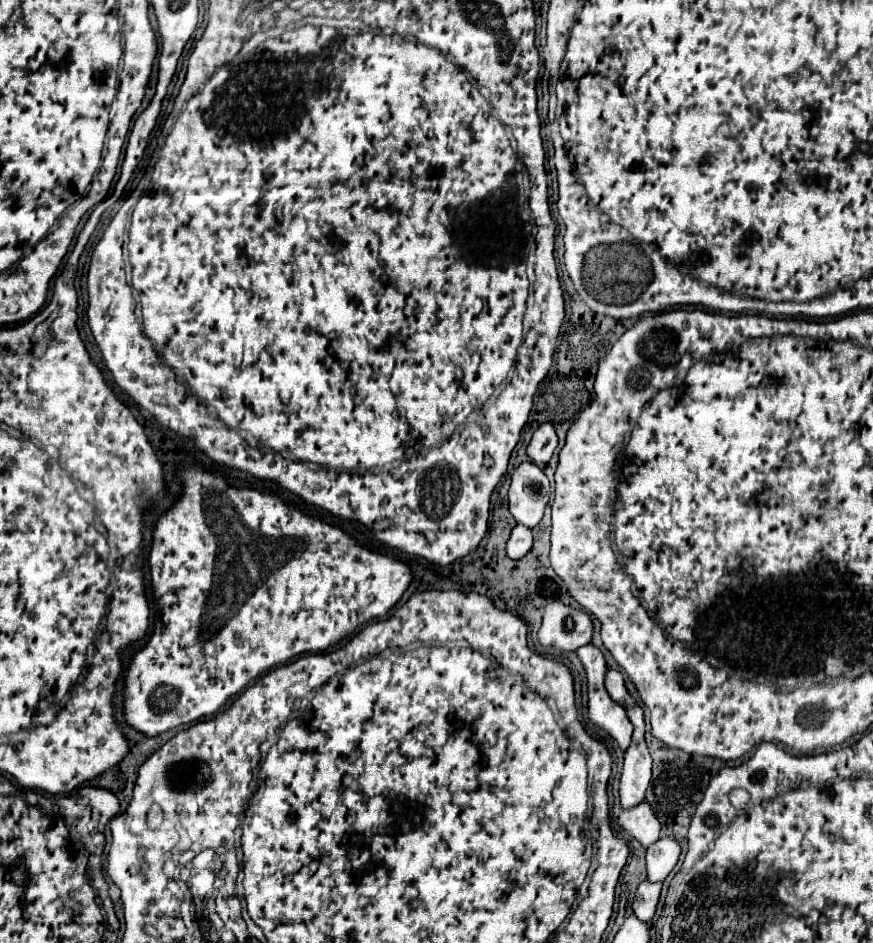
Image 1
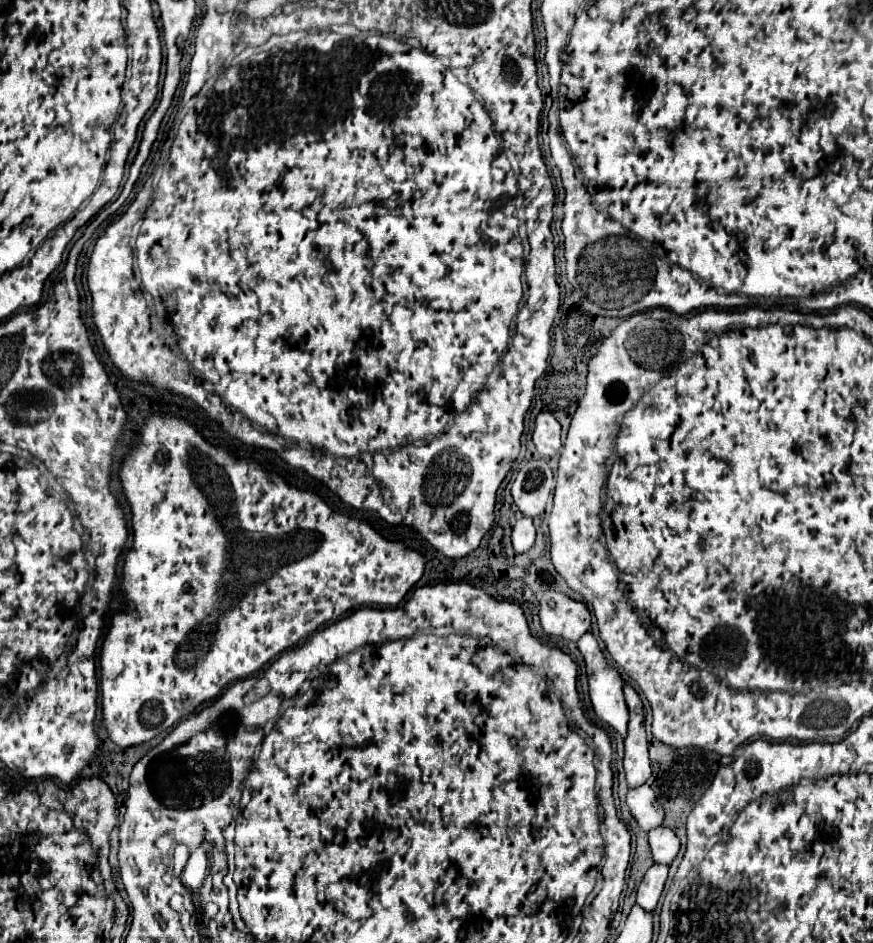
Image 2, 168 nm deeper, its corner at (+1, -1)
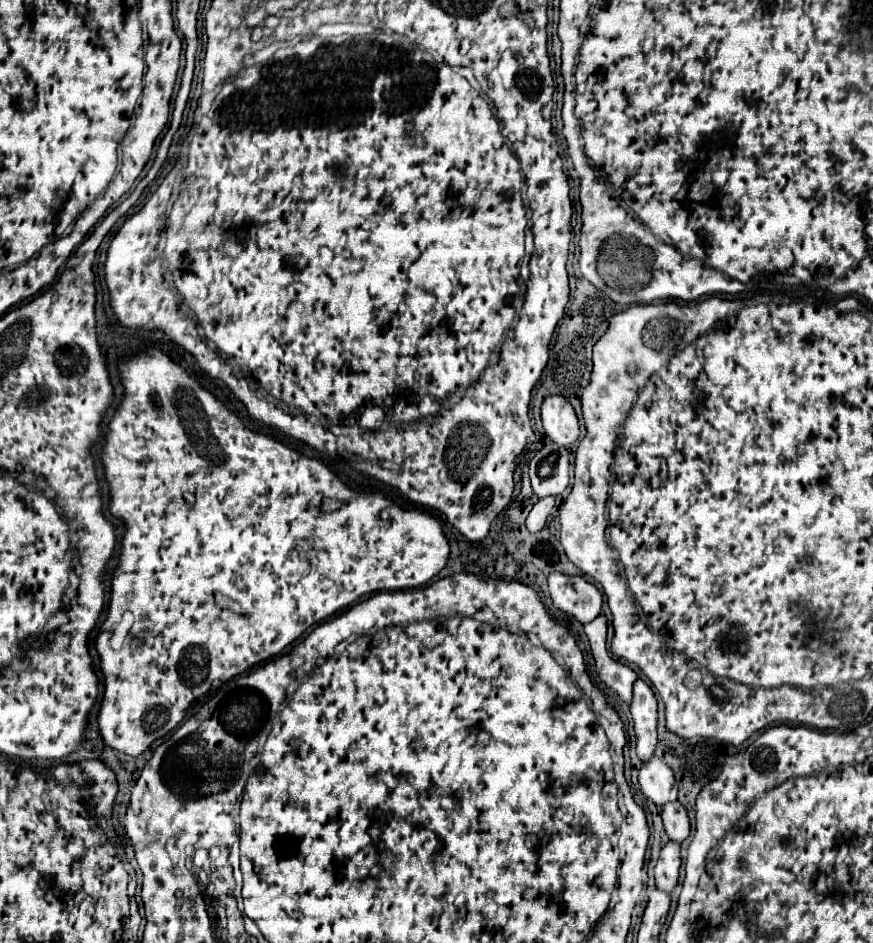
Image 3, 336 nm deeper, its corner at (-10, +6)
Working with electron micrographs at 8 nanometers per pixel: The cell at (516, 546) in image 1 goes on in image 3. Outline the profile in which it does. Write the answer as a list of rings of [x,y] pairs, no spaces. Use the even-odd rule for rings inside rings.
[[[553,497],[539,499],[539,501],[535,503],[535,507],[531,509],[531,513],[529,513],[529,517],[527,517],[527,529],[529,529],[529,533],[539,533],[539,531],[545,527],[547,517],[549,517],[549,513],[551,513],[551,509],[553,509],[553,503],[555,503]]]

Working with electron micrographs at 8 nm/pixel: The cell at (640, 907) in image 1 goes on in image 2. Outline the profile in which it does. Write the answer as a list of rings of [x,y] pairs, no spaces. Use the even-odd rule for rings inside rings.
[[[654,864],[642,878],[640,886],[638,886],[638,896],[636,896],[636,904],[640,904],[644,910],[652,912],[662,896],[664,890],[664,882],[668,876],[668,866],[664,864]]]

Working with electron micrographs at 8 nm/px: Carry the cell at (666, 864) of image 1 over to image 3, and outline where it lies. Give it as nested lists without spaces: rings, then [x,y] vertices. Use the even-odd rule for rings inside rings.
[[[679,801],[667,803],[663,807],[661,817],[663,817],[663,825],[671,841],[683,843],[689,837],[689,817],[687,817],[685,807]]]

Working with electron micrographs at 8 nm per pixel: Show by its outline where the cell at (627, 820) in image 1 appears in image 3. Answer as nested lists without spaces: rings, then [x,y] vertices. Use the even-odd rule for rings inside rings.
[[[653,757],[651,763],[645,763],[639,771],[639,785],[647,799],[655,805],[667,805],[677,801],[677,787],[673,771],[659,759]]]

